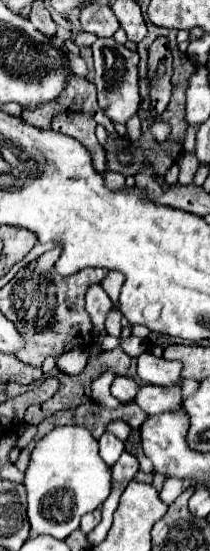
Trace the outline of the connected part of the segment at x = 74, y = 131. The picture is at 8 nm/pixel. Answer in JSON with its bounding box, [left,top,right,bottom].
[53,114,105,172]

